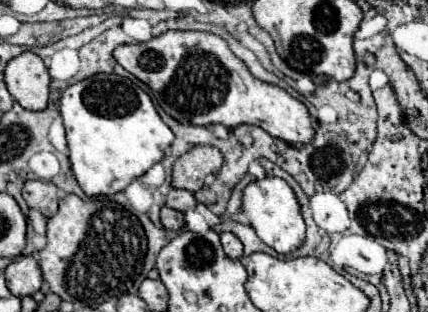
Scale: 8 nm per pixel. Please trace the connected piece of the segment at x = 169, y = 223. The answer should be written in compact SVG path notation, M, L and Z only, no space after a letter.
M171 207L161 209L161 223L169 231L181 231L185 227L185 215L181 211L175 211Z

